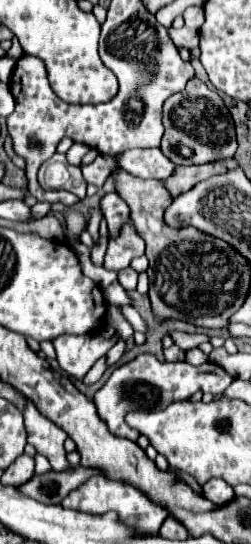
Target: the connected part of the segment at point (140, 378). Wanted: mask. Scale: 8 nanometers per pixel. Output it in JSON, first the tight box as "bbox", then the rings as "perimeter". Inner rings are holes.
{"bbox":[94,353,232,441],"perimeter":[[[140,353],[132,361],[114,369],[114,373],[104,383],[104,387],[96,391],[94,405],[98,409],[100,419],[108,425],[110,433],[136,441],[138,431],[130,429],[124,421],[128,411],[160,411],[160,409],[166,409],[168,405],[172,405],[172,401],[188,399],[196,391],[212,393],[216,397],[216,395],[222,395],[222,391],[230,383],[232,383],[232,377],[216,363],[204,363],[200,367],[188,365],[188,361],[180,361],[180,363],[162,361],[160,363],[156,359],[156,355]]]}

